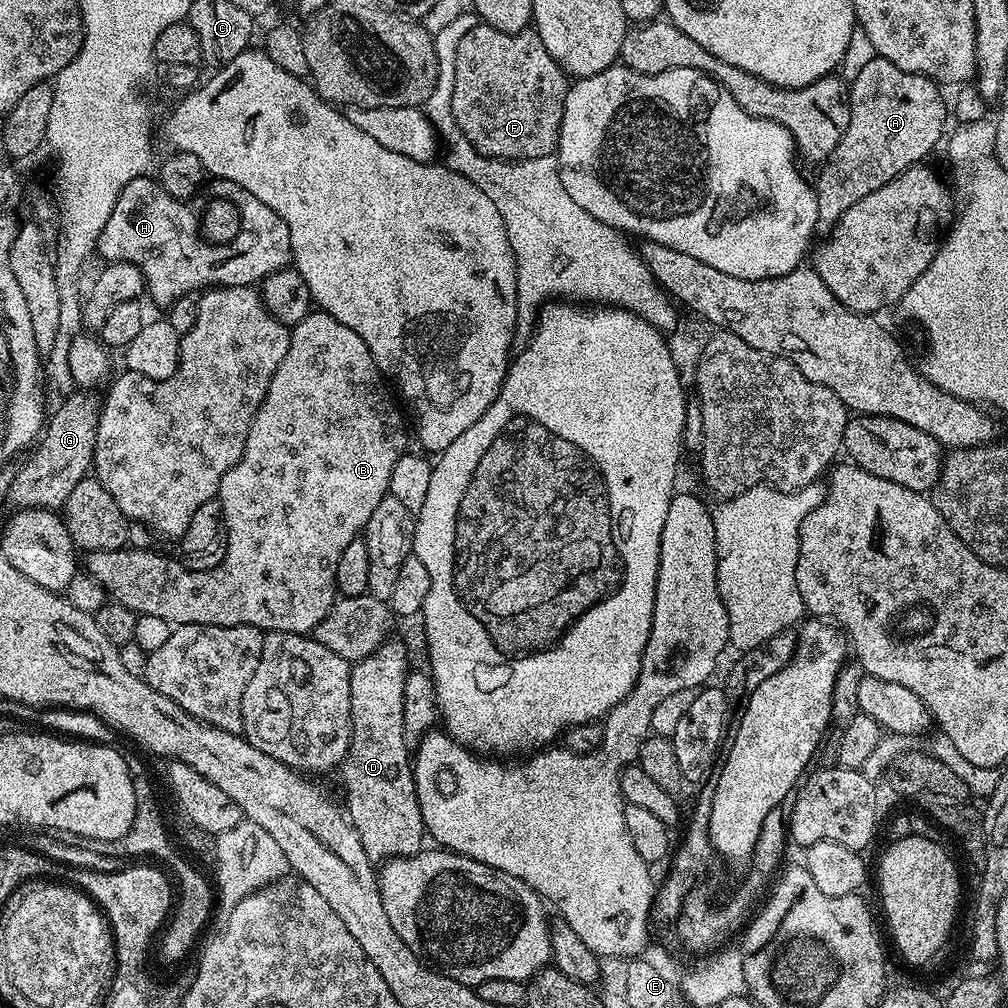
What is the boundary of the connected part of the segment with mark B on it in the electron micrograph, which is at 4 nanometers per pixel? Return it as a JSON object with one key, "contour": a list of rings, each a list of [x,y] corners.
{"contour":[[[319,310],[309,312],[302,322],[291,325],[290,346],[286,350],[286,358],[278,362],[278,370],[274,370],[274,378],[270,378],[270,386],[266,390],[266,398],[262,398],[262,406],[258,406],[258,414],[254,414],[254,422],[250,422],[250,434],[246,438],[246,446],[242,450],[242,458],[220,479],[218,499],[224,511],[224,532],[226,543],[224,545],[224,557],[216,568],[205,572],[195,572],[185,568],[179,559],[167,560],[162,553],[152,548],[134,548],[125,546],[109,552],[87,553],[87,575],[94,577],[104,587],[105,593],[115,603],[132,609],[137,614],[155,614],[158,618],[166,618],[174,626],[181,624],[205,624],[206,626],[254,626],[270,632],[298,632],[301,634],[315,633],[318,622],[326,618],[326,614],[336,603],[338,593],[336,591],[336,571],[338,570],[338,558],[342,558],[342,550],[350,546],[350,542],[357,539],[363,533],[370,516],[388,495],[390,486],[390,473],[394,471],[394,462],[406,455],[404,448],[410,440],[410,432],[404,429],[404,416],[400,413],[401,405],[392,401],[390,393],[384,389],[385,377],[380,367],[374,362],[374,354],[350,330],[350,326],[342,326],[338,318]]]}

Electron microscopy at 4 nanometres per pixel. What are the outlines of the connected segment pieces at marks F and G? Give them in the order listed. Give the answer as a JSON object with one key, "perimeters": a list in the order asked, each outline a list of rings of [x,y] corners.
{"perimeters":[[[[477,22],[474,30],[470,30],[464,37],[462,42],[458,42],[458,50],[456,51],[456,61],[454,62],[454,98],[452,99],[452,113],[456,119],[456,128],[459,135],[474,145],[478,151],[487,156],[493,156],[499,160],[533,160],[534,158],[546,158],[553,155],[560,146],[560,127],[562,126],[562,110],[566,102],[566,94],[570,87],[569,77],[558,66],[558,62],[554,62],[554,58],[550,58],[550,50],[546,50],[546,46],[542,46],[542,38],[535,30],[525,30],[522,32],[503,32],[502,30],[494,30],[490,25],[483,22]]],[[[76,390],[71,394],[65,395],[64,400],[56,408],[56,413],[49,415],[42,435],[38,443],[27,453],[28,461],[17,470],[11,473],[8,486],[7,503],[13,504],[13,509],[21,508],[46,508],[49,510],[63,509],[66,498],[70,498],[74,486],[82,482],[89,475],[94,458],[94,446],[96,445],[96,427],[100,421],[101,405],[95,400],[95,395],[85,394],[83,391]]]]}

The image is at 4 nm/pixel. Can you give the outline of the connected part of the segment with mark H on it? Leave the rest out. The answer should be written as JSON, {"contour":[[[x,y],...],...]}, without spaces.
{"contour":[[[143,174],[134,178],[134,182],[126,182],[126,186],[118,194],[114,202],[114,210],[110,210],[110,218],[106,218],[106,226],[102,230],[96,252],[101,256],[101,261],[115,262],[121,260],[127,264],[138,266],[138,270],[144,276],[144,287],[147,299],[152,299],[160,307],[166,310],[178,298],[192,296],[201,290],[210,288],[246,288],[259,285],[270,274],[289,267],[292,264],[292,247],[290,246],[290,230],[266,202],[258,202],[254,194],[242,190],[229,180],[213,179],[211,195],[216,198],[232,200],[240,215],[240,232],[230,243],[223,245],[209,244],[200,235],[200,221],[198,212],[191,207],[191,203],[174,198],[166,194],[166,190],[160,185],[159,179]]]}

